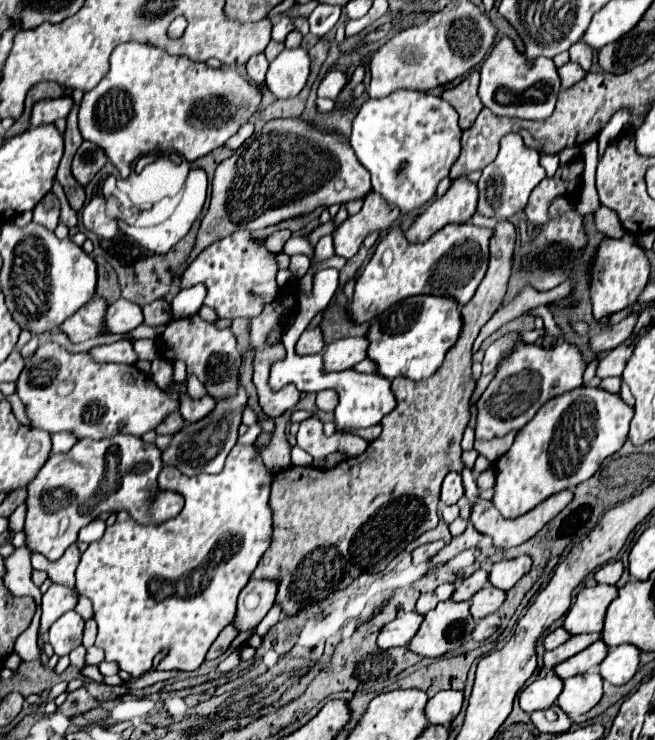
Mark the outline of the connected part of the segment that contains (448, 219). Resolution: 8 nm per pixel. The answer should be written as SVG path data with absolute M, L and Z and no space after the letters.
M466 176L454 178L448 192L440 198L434 198L432 204L406 230L406 238L410 242L424 242L446 224L468 222L476 212L476 202L478 202L476 182L470 182Z

